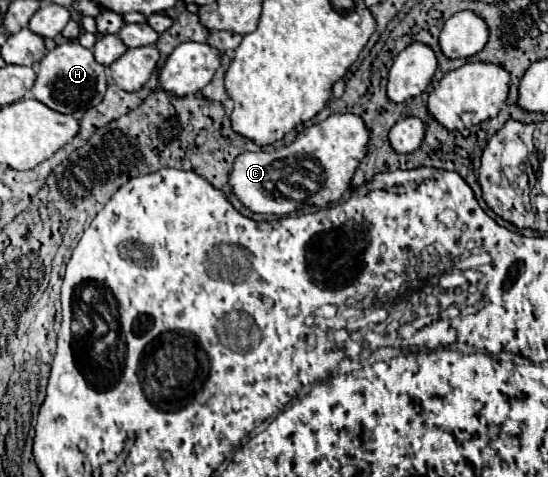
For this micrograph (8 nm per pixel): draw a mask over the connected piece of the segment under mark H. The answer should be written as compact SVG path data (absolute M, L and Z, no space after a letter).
M77 40L63 42L55 46L51 52L47 52L43 60L35 66L35 72L37 72L37 80L31 88L33 98L49 106L51 110L69 114L73 118L81 118L87 110L99 104L107 90L105 66L95 62L93 52L83 48Z

